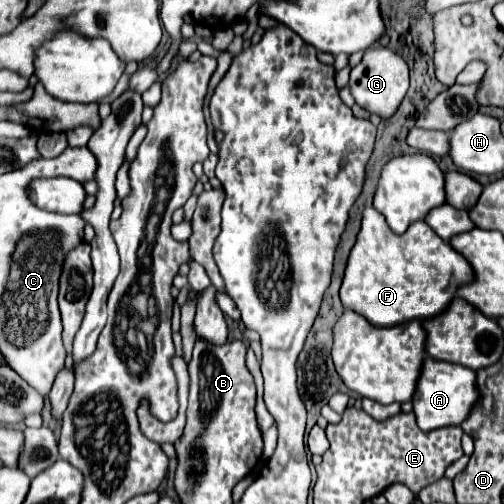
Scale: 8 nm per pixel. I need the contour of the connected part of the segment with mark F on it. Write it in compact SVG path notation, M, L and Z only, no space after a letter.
M366 208L362 230L350 252L340 300L348 310L360 312L376 326L396 326L410 320L428 320L448 308L456 290L474 278L468 260L426 224L412 224L408 232L394 234L376 208Z

